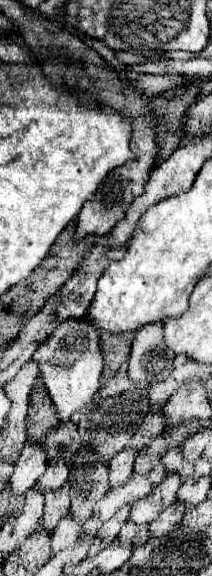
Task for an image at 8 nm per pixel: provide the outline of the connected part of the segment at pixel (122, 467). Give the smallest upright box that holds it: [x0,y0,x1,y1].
[108,449,136,489]

